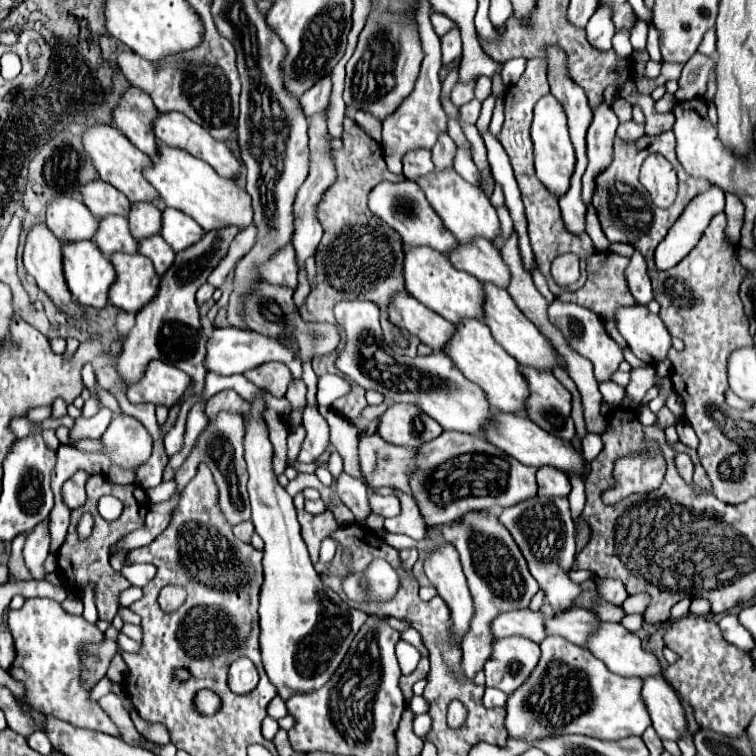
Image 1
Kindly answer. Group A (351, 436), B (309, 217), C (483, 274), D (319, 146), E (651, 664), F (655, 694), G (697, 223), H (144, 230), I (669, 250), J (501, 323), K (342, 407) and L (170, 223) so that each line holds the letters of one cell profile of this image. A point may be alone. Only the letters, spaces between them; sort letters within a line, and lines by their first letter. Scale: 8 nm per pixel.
A
B D
C
E
F
G I
H
J
K
L

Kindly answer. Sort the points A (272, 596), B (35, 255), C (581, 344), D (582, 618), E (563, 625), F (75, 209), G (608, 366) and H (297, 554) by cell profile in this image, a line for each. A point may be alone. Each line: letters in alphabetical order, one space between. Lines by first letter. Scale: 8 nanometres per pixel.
A H
B
C G
D E
F

